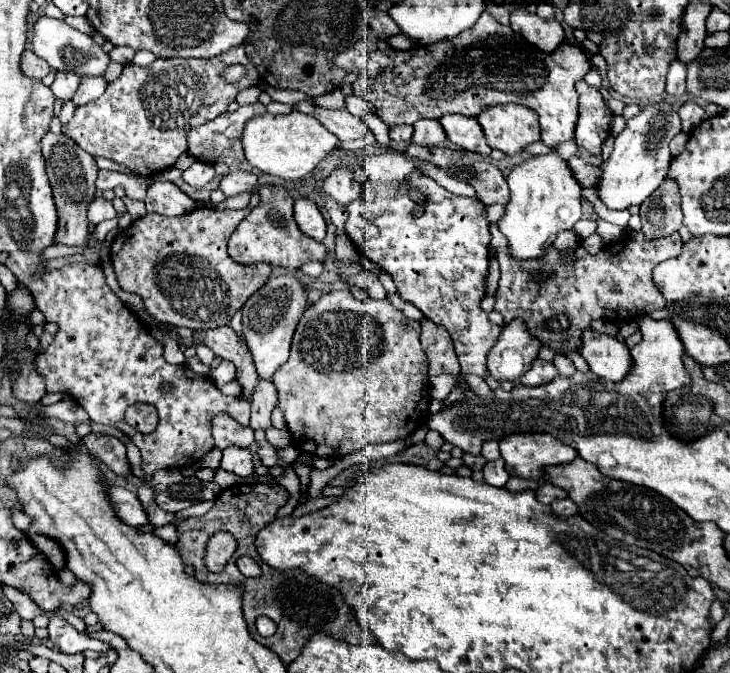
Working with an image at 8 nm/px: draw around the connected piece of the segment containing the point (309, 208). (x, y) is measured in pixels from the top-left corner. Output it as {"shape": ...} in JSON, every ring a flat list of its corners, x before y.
{"shape":[[297,199,295,201,295,221,301,231,317,241,325,239,325,219,319,207,311,199]]}

